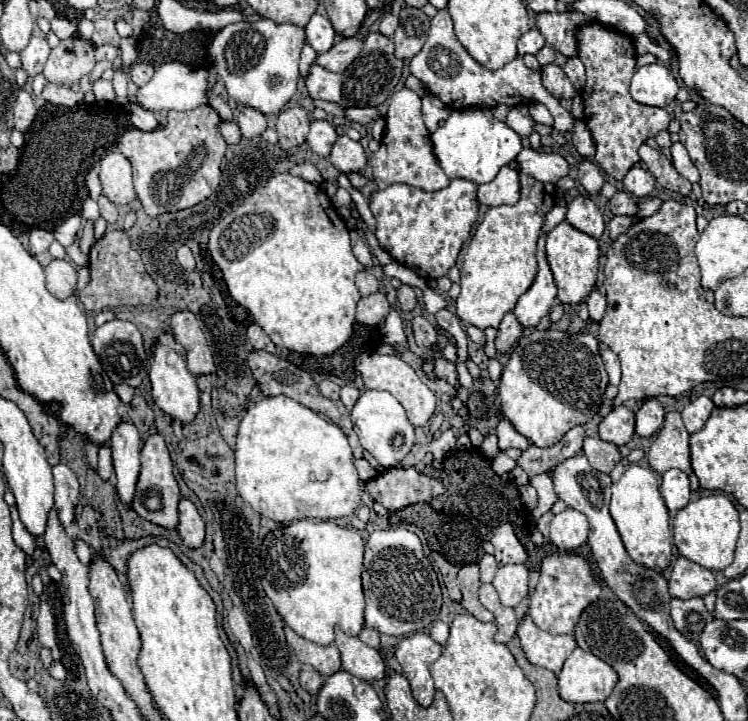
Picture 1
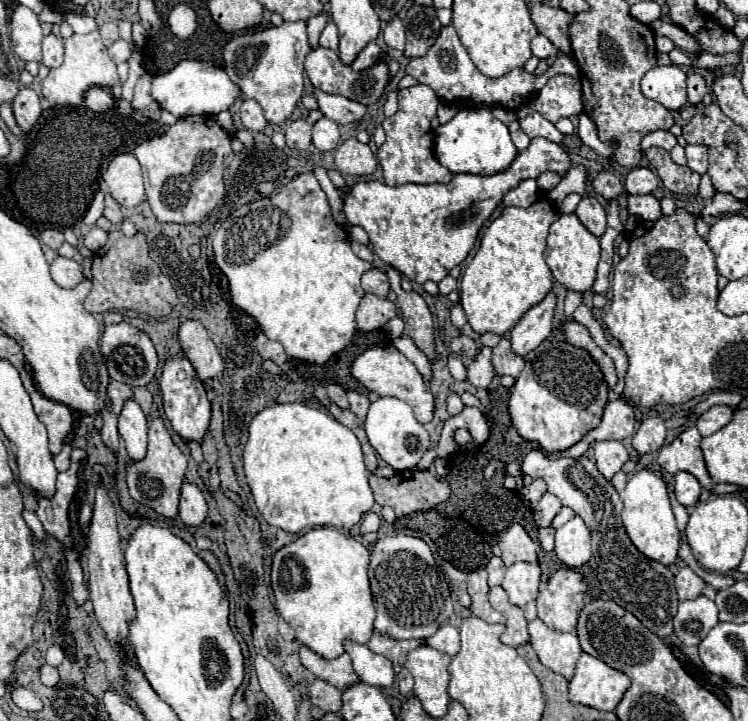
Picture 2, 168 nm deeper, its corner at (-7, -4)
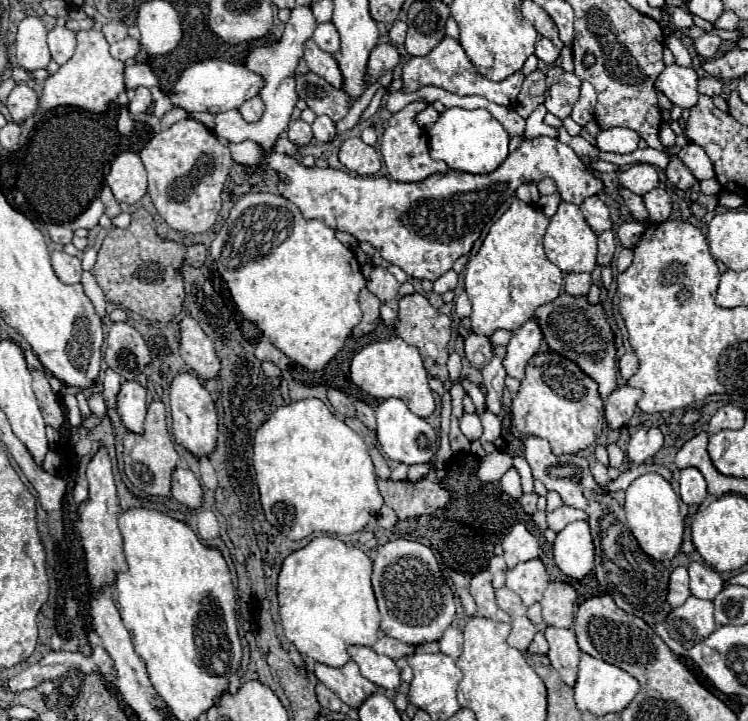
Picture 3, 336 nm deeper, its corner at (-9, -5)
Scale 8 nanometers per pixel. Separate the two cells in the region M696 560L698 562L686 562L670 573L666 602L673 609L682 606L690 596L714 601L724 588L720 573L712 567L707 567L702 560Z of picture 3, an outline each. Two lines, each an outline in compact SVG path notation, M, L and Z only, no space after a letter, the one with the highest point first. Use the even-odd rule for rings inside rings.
M702 560L698 562L686 562L689 576L690 595L702 600L714 601L714 598L724 588L724 580L720 573L707 567Z
M685 564L674 568L670 573L666 602L674 609L682 606L690 596L689 576Z

